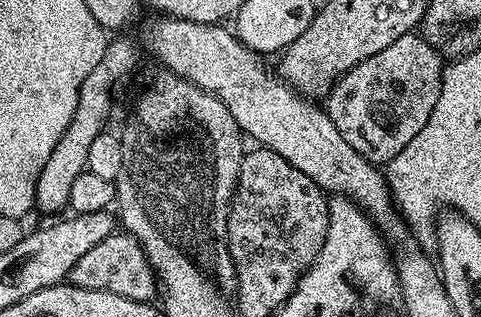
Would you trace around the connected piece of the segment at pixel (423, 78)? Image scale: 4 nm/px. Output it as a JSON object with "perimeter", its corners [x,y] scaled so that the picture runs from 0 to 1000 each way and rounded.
{"perimeter":[[[854,101],[759,186],[694,259],[676,347],[730,464],[782,521],[802,521],[871,426],[911,322],[925,192],[871,104]]]}

